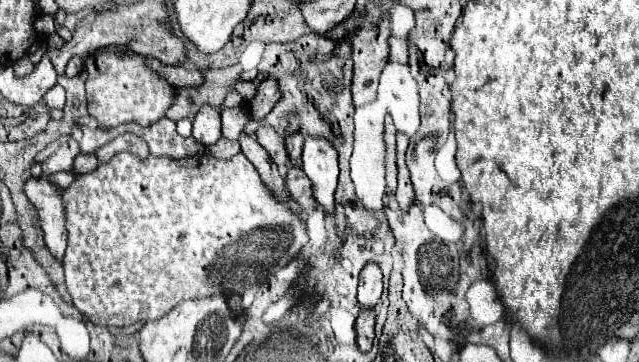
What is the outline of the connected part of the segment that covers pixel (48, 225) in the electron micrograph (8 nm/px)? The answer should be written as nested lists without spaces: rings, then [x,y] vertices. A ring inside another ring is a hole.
[[[47,176],[29,178],[25,182],[25,196],[39,208],[45,246],[57,262],[63,260],[67,248],[67,230],[65,230],[65,212],[61,206],[61,192],[47,182]]]

